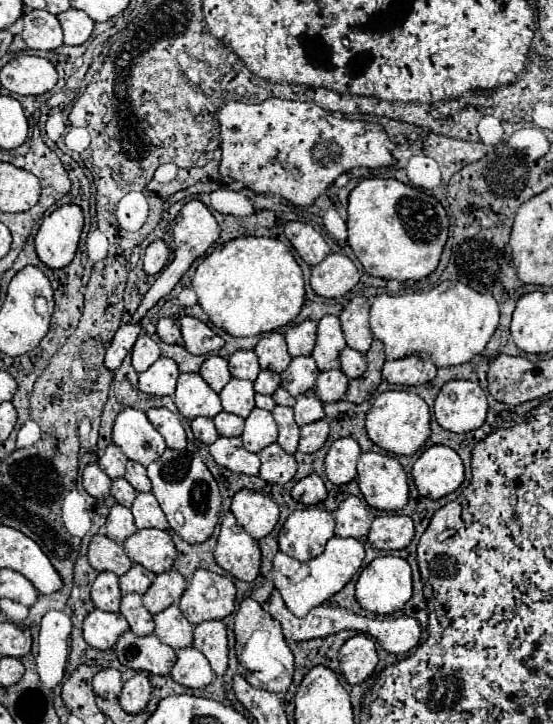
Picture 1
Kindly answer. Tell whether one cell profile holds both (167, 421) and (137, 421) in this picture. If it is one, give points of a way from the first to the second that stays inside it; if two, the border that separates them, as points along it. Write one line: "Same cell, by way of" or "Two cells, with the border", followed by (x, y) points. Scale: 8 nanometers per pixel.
Two cells, with the border (146, 413), (155, 430), (165, 439), (167, 449)

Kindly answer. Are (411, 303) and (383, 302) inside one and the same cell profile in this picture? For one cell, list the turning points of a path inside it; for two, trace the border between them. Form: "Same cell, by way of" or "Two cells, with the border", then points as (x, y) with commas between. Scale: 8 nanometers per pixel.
Same cell, by way of (397, 304)

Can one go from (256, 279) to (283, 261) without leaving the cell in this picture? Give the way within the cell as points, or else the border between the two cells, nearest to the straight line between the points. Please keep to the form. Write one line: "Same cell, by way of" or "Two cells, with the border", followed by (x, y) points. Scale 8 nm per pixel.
Same cell, by way of (268, 270)

